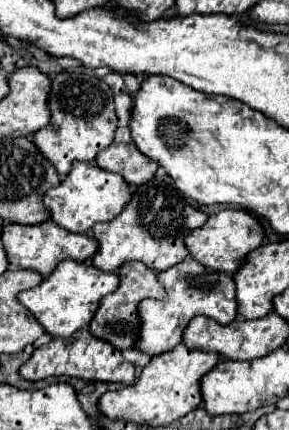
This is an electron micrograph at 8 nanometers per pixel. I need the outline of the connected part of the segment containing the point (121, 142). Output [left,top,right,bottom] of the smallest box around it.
[95,128,159,188]

